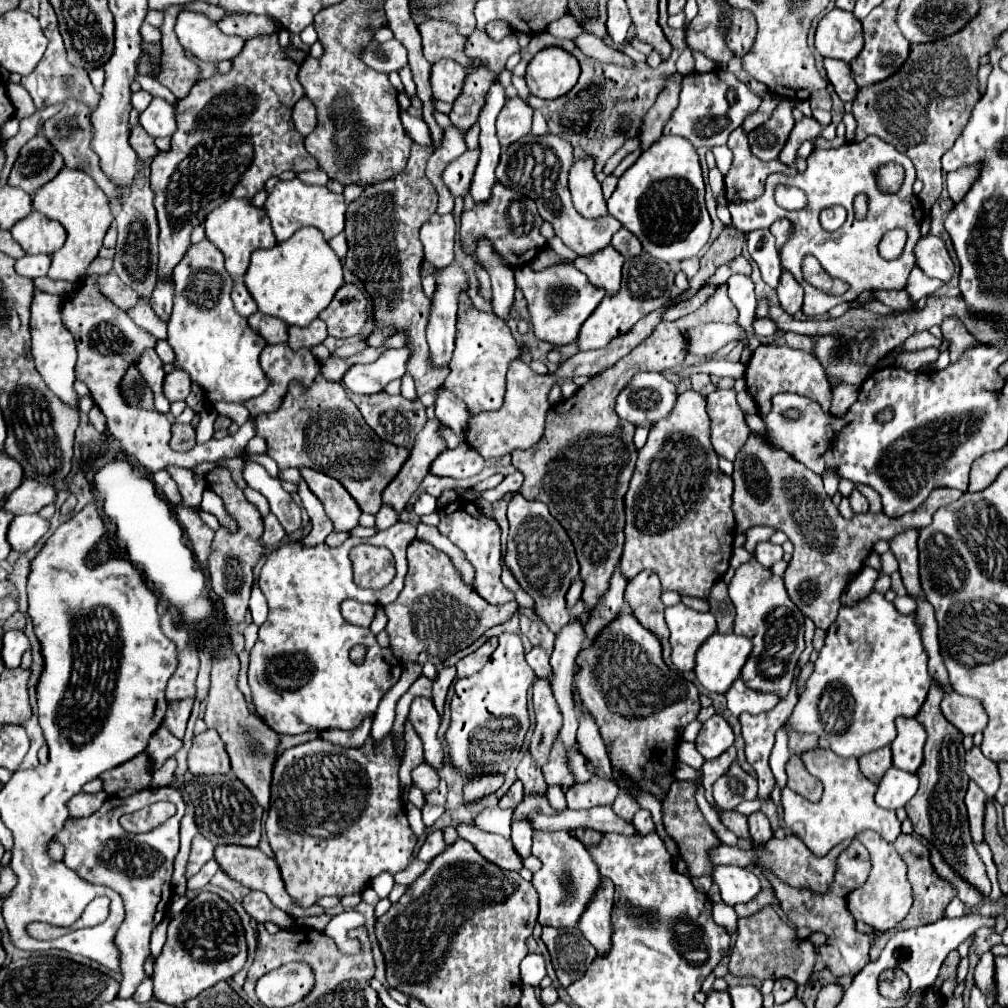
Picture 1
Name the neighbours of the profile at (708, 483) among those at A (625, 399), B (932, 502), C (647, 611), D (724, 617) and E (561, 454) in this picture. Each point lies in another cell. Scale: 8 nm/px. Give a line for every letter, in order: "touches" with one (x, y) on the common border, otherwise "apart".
A: touches (667, 413)
B: touches (731, 505)
C: touches (652, 571)
D: touches (712, 586)
E: touches (623, 507)

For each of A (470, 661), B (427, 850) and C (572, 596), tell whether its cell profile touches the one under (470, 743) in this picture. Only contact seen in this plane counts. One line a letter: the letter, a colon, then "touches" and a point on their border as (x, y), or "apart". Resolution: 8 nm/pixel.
A: touches (483, 665)
B: apart
C: apart

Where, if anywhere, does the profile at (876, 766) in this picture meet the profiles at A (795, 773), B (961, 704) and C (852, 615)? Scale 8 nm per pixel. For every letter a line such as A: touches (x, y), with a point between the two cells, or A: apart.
A: apart
B: apart
C: touches (874, 751)

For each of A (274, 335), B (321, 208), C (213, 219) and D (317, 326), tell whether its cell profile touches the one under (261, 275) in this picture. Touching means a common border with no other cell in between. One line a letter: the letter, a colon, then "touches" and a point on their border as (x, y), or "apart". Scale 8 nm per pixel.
A: touches (275, 316)
B: touches (303, 227)
C: touches (254, 252)
D: touches (304, 325)

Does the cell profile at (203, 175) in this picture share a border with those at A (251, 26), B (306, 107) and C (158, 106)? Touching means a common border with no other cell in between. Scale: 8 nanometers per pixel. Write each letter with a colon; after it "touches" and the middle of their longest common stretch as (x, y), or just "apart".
A: touches (260, 35)
B: touches (292, 119)
C: touches (175, 120)

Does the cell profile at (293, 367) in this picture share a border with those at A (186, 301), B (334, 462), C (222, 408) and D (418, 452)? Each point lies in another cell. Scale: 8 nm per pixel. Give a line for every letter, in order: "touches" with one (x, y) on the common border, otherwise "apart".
A: touches (266, 375)
B: touches (287, 391)
C: touches (248, 410)
D: apart

